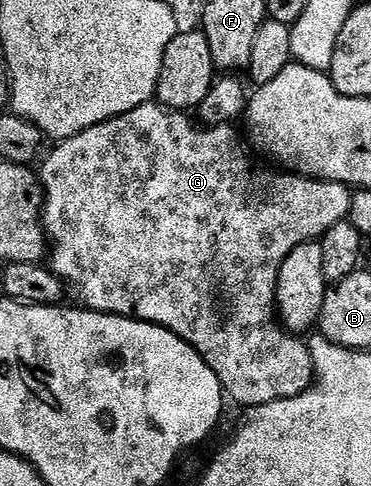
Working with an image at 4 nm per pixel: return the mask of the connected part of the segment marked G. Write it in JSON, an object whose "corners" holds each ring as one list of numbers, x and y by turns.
{"corners":[[152,101,101,125,93,125,93,129,85,129,85,133,77,133,77,137,56,142,52,146,55,148,46,152,47,160,45,155,42,160,43,171,41,170,41,214,49,244,50,270,54,271,72,292,75,290,76,297,80,299,78,302,86,310,101,311,104,315,120,315,126,319,139,319,142,323,156,323,157,326,169,329,177,337,184,339,201,356,205,365,209,365,209,369,217,373,217,381,221,381,226,398,230,402,232,399,233,402,240,403,243,409,292,399,313,386,315,362,310,346,277,322,275,294,282,262,289,257,293,249,297,249,303,243,322,240,323,234,333,229,333,225,346,220,353,194,352,188,346,183,334,183,328,179,309,179,306,175,284,173,279,169,262,171,261,168,255,167,254,161,247,156,248,148,241,135,239,140,234,126,205,127,196,125,193,119,191,124,190,118,192,119,190,114,172,111,170,107]]}

